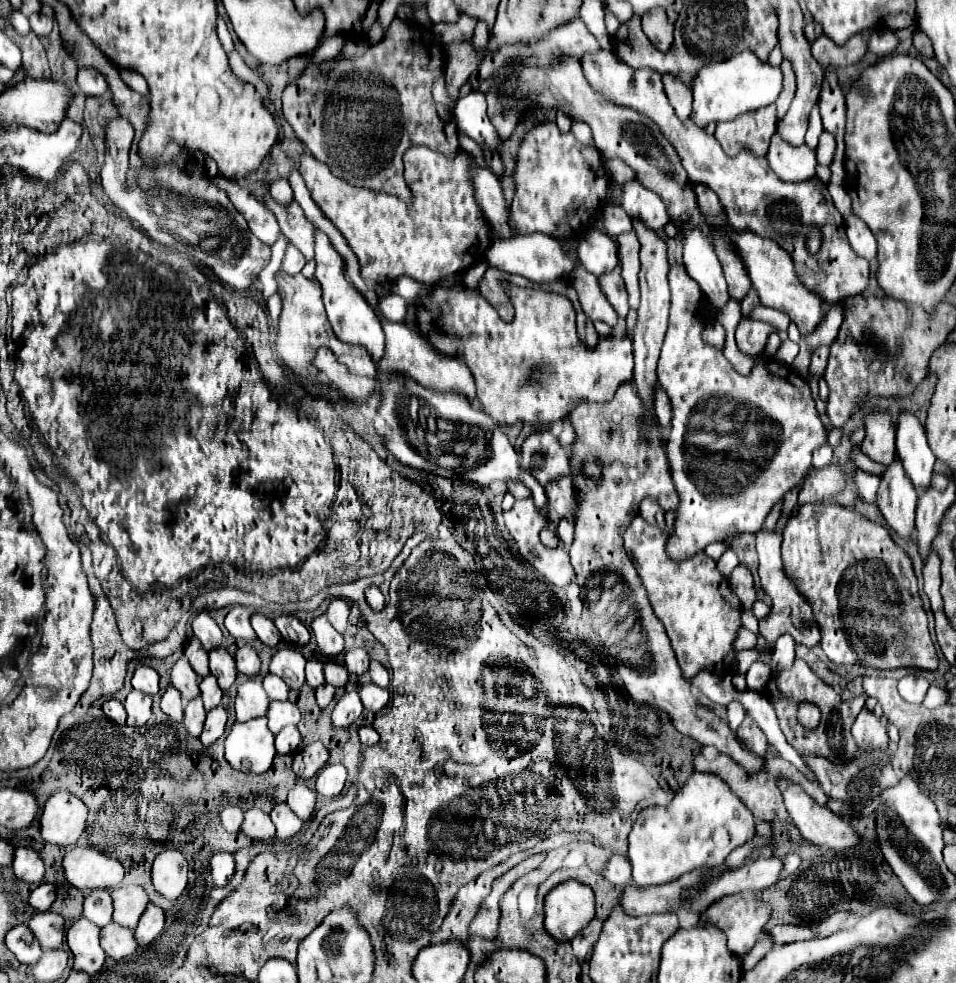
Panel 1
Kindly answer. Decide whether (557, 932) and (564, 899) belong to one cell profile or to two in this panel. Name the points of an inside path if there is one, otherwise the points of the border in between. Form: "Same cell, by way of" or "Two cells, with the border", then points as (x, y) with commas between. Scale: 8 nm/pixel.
Same cell, by way of (559, 920)

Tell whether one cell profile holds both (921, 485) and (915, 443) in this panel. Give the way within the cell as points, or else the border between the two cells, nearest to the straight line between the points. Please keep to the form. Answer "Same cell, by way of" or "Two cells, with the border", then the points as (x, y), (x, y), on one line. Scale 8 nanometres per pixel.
Same cell, by way of (917, 464)

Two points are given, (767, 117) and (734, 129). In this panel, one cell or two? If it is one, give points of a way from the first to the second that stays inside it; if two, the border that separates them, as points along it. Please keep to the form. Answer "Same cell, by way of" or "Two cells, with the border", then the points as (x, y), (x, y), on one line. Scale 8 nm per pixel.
Same cell, by way of (756, 133), (745, 124)

